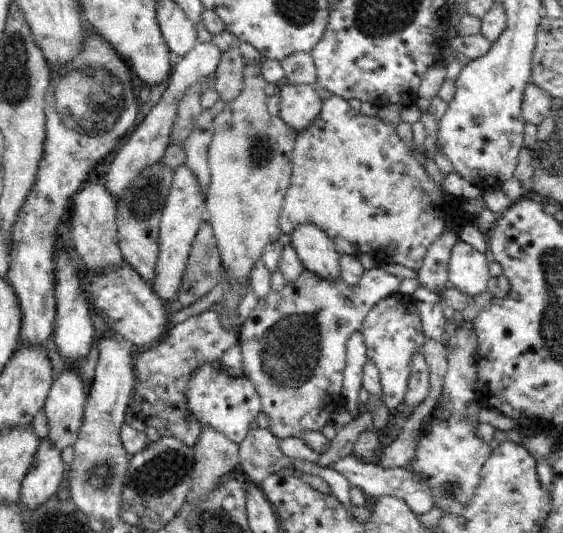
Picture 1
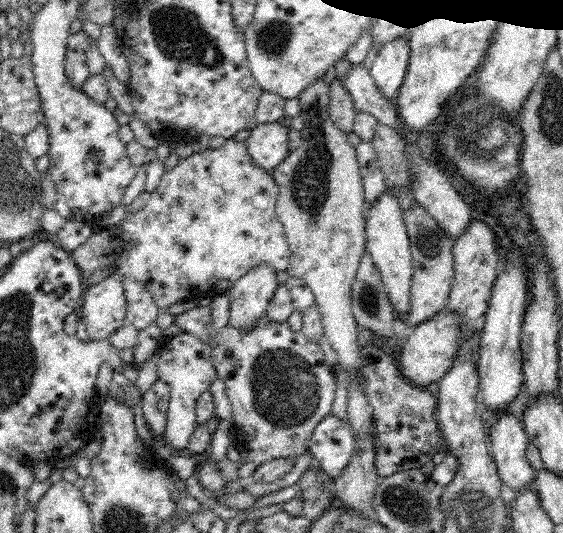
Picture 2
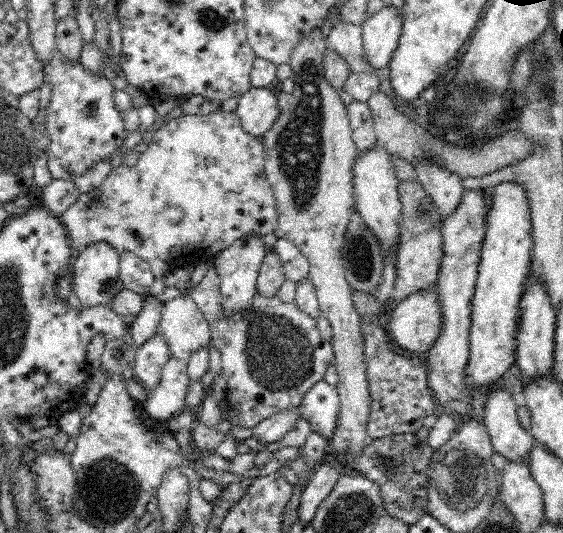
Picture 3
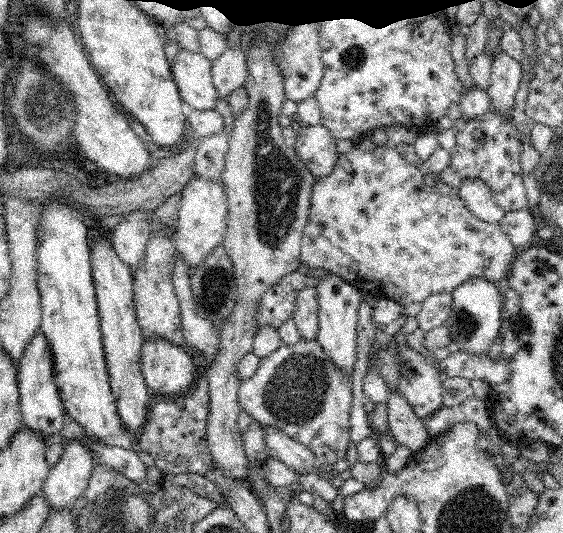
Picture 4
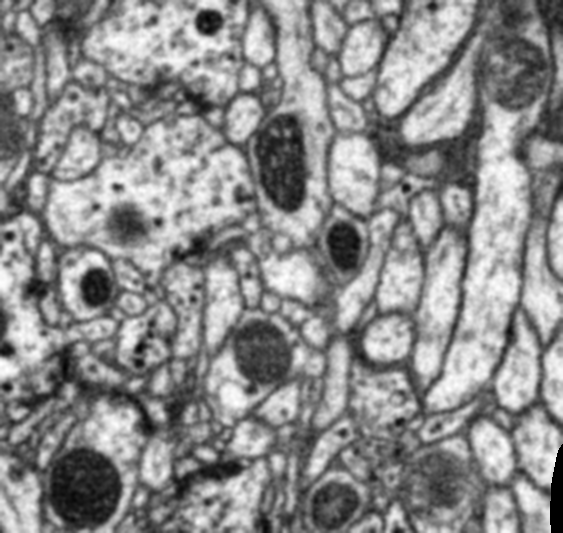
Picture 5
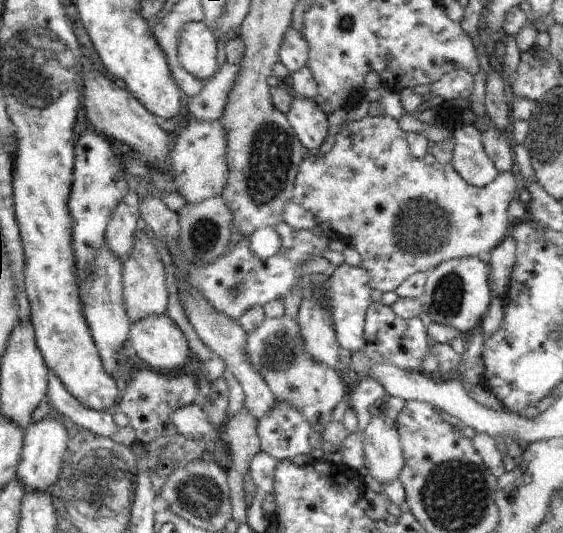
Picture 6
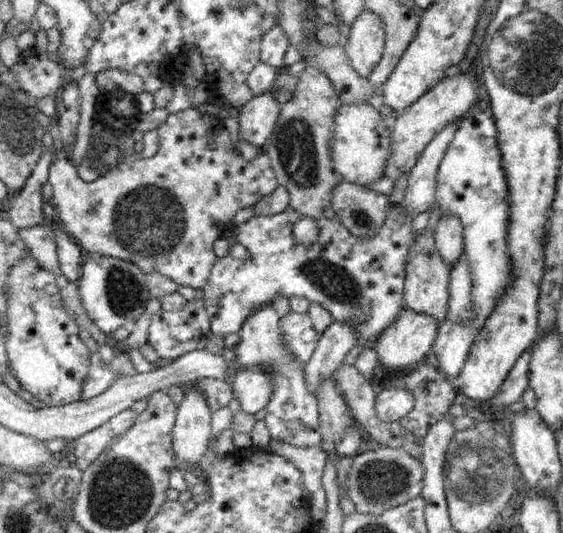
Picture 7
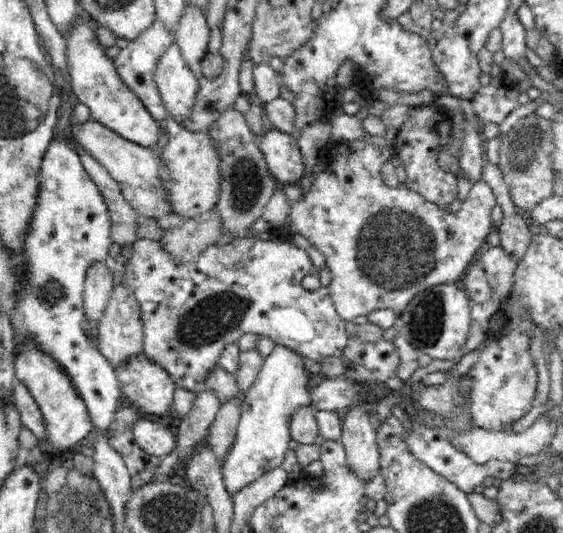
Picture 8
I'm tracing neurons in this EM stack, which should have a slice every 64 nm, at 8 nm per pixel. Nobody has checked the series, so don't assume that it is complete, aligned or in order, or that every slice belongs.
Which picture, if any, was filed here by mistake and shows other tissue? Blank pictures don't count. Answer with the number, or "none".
none

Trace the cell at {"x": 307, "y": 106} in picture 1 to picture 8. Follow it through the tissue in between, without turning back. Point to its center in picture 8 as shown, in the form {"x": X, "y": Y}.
{"x": 279, "y": 150}

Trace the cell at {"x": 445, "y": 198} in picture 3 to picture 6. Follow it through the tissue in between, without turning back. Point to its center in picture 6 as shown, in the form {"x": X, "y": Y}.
{"x": 119, "y": 232}

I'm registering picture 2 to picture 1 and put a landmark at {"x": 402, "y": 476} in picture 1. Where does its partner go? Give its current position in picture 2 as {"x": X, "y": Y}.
{"x": 170, "y": 513}

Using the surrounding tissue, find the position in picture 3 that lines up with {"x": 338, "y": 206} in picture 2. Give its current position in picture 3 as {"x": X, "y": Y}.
{"x": 330, "y": 170}

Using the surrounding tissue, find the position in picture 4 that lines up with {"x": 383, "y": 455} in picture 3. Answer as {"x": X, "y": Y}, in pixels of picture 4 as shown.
{"x": 195, "y": 493}

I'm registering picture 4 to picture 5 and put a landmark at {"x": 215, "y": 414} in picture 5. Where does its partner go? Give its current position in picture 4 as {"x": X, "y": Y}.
{"x": 342, "y": 451}

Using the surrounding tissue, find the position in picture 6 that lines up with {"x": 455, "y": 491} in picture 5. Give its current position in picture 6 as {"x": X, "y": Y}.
{"x": 84, "y": 486}

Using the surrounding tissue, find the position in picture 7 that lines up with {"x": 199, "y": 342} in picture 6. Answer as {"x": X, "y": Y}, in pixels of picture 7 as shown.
{"x": 372, "y": 331}

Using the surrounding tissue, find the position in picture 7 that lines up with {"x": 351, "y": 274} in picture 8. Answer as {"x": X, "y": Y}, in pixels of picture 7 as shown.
{"x": 195, "y": 245}

